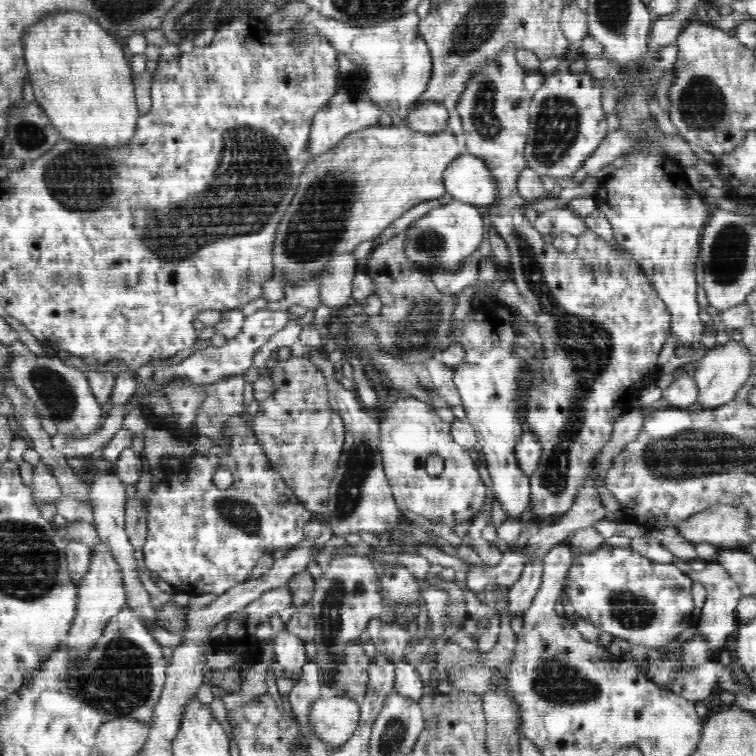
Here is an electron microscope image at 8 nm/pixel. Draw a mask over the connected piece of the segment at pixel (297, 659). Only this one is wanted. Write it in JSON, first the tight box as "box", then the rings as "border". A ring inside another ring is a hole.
{"box":[273,628,307,679],"border":[[[286,628],[276,634],[273,642],[275,649],[274,660],[282,666],[285,676],[297,679],[304,669],[307,657],[305,655],[305,642],[298,636],[290,634]]]}

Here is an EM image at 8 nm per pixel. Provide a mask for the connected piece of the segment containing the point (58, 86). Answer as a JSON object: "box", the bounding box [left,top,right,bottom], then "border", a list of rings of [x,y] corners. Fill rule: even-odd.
{"box":[26,12,142,149],"border":[[[70,12],[70,16],[44,16],[38,22],[38,28],[34,28],[34,32],[30,32],[30,36],[26,36],[26,68],[29,72],[30,84],[35,94],[35,100],[43,108],[43,111],[48,115],[53,127],[57,133],[62,136],[62,140],[68,140],[71,143],[90,144],[96,146],[121,149],[133,142],[137,134],[137,120],[142,115],[137,107],[137,97],[135,96],[135,86],[133,83],[132,71],[128,66],[122,46],[117,40],[117,37],[112,36],[104,27],[98,28],[98,24],[94,24],[94,19],[86,20],[86,16],[74,16],[74,12]]]}

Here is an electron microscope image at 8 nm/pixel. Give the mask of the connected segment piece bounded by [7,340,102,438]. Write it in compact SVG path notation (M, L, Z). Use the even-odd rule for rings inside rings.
M20 340L14 342L11 348L12 362L7 376L34 404L40 417L52 418L57 426L57 434L82 438L96 433L102 420L102 406L90 388L86 373L65 364L60 355L37 356L26 350Z

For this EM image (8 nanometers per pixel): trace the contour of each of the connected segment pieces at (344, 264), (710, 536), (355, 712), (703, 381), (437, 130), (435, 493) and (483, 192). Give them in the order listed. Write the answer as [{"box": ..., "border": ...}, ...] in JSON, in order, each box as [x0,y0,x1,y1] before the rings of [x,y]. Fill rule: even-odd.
[{"box":[320,252,359,313],"border":[[[352,252],[329,258],[320,276],[320,302],[336,313],[347,311],[346,302],[351,297],[352,282],[359,263]]]},{"box":[677,505,755,553],"border":[[[718,505],[692,514],[677,530],[692,543],[712,543],[721,549],[748,553],[750,544],[755,540],[743,528],[746,523],[746,510],[743,508]]]},{"box":[310,695,360,750],"border":[[[323,695],[312,704],[310,721],[316,735],[338,750],[356,732],[360,710],[358,700],[352,697]]]},{"box":[692,341,751,410],"border":[[[728,341],[725,345],[716,345],[713,349],[708,348],[699,355],[701,362],[692,373],[694,383],[698,385],[698,403],[696,409],[716,410],[723,404],[729,403],[748,379],[751,377],[751,357],[750,351],[741,341]]]},{"box":[406,103,449,135],"border":[[[425,103],[418,108],[408,108],[412,109],[412,112],[408,112],[408,118],[406,122],[410,129],[414,132],[418,132],[423,135],[440,135],[442,132],[446,132],[448,124],[448,112],[449,109],[446,108],[442,103]]]},{"box":[379,398,488,527],"border":[[[417,398],[397,399],[391,404],[385,404],[382,408],[384,416],[379,421],[380,431],[380,452],[382,453],[385,475],[392,487],[391,493],[396,499],[396,504],[400,509],[410,510],[414,514],[419,514],[428,520],[446,524],[454,527],[456,524],[472,519],[478,510],[486,504],[488,490],[480,477],[480,472],[476,466],[476,458],[473,452],[469,452],[460,446],[450,432],[450,423],[444,422],[438,417],[435,410]],[[437,454],[443,458],[445,467],[438,476],[431,477],[426,473],[426,460]]]},{"box":[443,153,498,208],"border":[[[469,153],[451,162],[443,173],[443,183],[454,200],[478,208],[490,205],[498,196],[498,189],[486,164]]]}]

